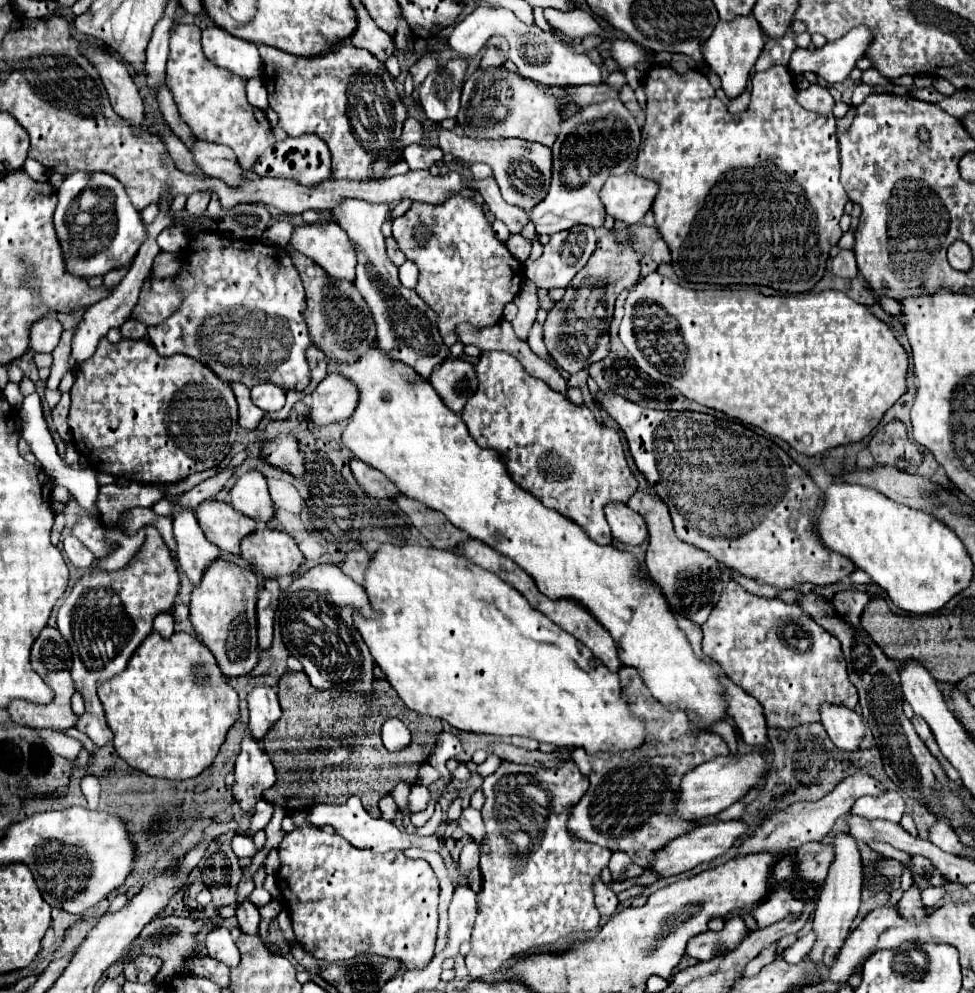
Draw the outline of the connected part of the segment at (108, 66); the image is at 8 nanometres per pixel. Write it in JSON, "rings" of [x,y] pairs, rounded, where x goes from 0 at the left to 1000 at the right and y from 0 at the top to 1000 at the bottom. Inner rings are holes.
{"rings":[[[85,45],[85,55],[93,59],[97,69],[104,74],[118,114],[134,124],[136,130],[149,130],[147,100],[143,98],[128,63],[122,61],[116,53],[108,53],[104,45]]]}

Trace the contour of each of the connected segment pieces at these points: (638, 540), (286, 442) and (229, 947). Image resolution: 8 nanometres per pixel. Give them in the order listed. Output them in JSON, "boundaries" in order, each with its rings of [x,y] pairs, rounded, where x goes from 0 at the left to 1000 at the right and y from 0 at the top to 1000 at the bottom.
{"boundaries":[[[[629,507],[629,509],[623,509],[621,515],[623,515],[623,525],[627,529],[631,545],[641,549],[657,549],[664,543],[666,539],[664,527],[659,525],[657,519],[647,515],[643,509]]],[[[286,438],[272,446],[270,462],[292,476],[309,482],[313,478],[313,462],[309,460],[307,442],[303,438]]],[[[223,934],[221,938],[216,938],[210,946],[210,954],[218,966],[223,966],[235,974],[245,972],[245,958],[243,958],[233,934]]]]}

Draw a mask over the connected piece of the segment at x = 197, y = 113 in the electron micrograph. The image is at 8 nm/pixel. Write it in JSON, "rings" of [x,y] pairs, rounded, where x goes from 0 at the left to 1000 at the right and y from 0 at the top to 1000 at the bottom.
{"rings":[[[177,25],[171,59],[171,88],[175,88],[177,102],[188,122],[196,128],[204,142],[218,142],[241,152],[245,166],[257,170],[268,154],[282,144],[278,126],[270,114],[255,106],[251,96],[251,82],[233,69],[216,63],[206,51],[206,29],[202,25]]]}

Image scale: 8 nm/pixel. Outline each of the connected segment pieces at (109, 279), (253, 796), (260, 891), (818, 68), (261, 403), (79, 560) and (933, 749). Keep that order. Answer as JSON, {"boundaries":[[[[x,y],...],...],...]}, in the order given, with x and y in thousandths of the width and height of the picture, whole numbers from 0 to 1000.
{"boundaries":[[[[128,267],[128,269],[124,269],[124,271],[116,271],[116,273],[112,273],[110,277],[108,277],[108,289],[114,289],[114,287],[120,287],[122,283],[124,283],[124,279],[126,277],[130,277],[130,273],[134,271],[134,267]]],[[[251,742],[247,748],[247,758],[241,766],[241,789],[239,803],[245,813],[255,819],[268,805],[270,797],[282,791],[282,774],[276,760],[259,742]]],[[[262,893],[262,897],[255,901],[255,907],[257,907],[259,911],[268,913],[268,911],[272,911],[272,909],[278,907],[278,901],[276,901],[270,893]]],[[[877,27],[867,37],[848,43],[842,49],[830,51],[817,47],[807,67],[815,76],[836,74],[844,78],[850,86],[863,84],[865,80],[871,78],[877,63],[887,55],[891,43],[893,43],[893,31],[889,27]]],[[[268,386],[257,392],[259,406],[270,414],[286,414],[292,408],[292,394],[278,386]]],[[[75,539],[67,541],[65,553],[67,553],[67,559],[71,561],[71,565],[73,565],[77,571],[89,573],[89,571],[93,571],[95,565],[97,565],[95,557],[93,557],[85,547],[81,547],[81,543],[77,543]]],[[[938,720],[938,722],[934,724],[934,728],[936,728],[936,732],[938,732],[943,744],[949,748],[949,752],[951,752],[961,766],[967,770],[967,774],[973,778],[973,782],[979,784],[979,782],[982,782],[982,776],[979,776],[979,774],[975,772],[975,768],[967,762],[967,758],[963,758],[963,752],[961,752],[961,748],[959,747],[957,738],[955,738],[955,734],[953,734],[953,730],[951,730],[943,720]]]]}

